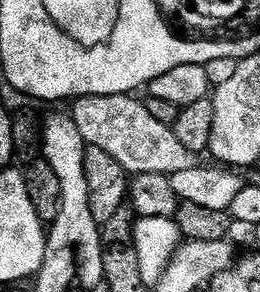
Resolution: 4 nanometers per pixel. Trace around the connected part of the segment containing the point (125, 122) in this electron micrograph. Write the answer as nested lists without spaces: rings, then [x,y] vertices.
[[[121,92],[120,94],[96,94],[79,96],[73,101],[74,109],[69,109],[69,116],[80,130],[80,138],[86,145],[95,144],[100,150],[112,154],[116,162],[128,174],[141,172],[172,173],[176,170],[188,170],[196,162],[196,154],[176,138],[173,127],[159,122],[148,114],[145,103],[137,100],[137,95]]]

